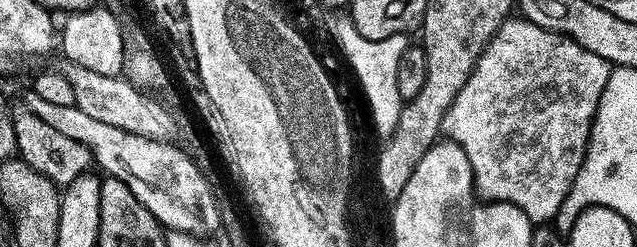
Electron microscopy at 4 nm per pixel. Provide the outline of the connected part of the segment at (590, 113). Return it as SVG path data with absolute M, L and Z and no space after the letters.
M524 18L516 19L505 19L493 35L492 40L485 47L480 60L476 64L476 68L467 80L467 84L463 84L459 96L455 96L455 100L445 117L443 130L452 141L459 143L463 148L463 152L471 164L474 187L482 199L491 202L510 202L516 208L521 208L532 223L549 224L552 223L554 216L559 212L559 208L563 204L563 200L583 164L585 149L589 143L589 130L593 126L593 117L597 111L599 100L603 96L603 88L607 84L613 68L608 61L601 58L601 56L597 56L597 54L593 54L593 52L589 52L569 36L557 32L549 32Z

